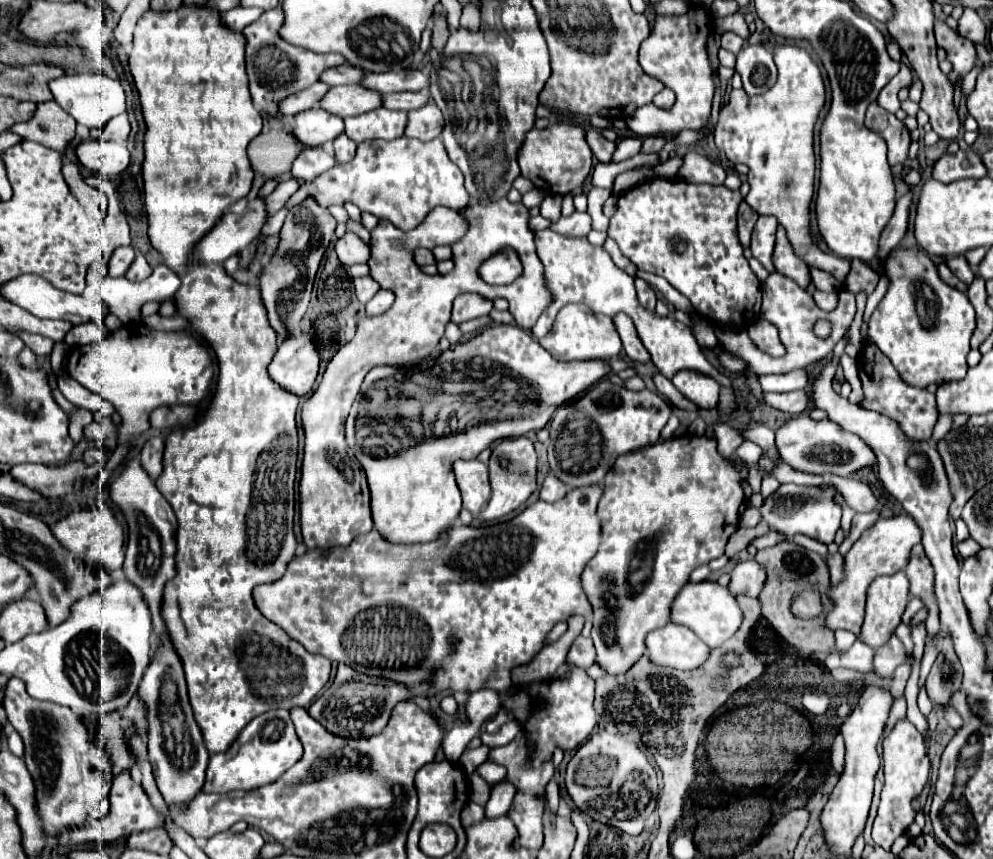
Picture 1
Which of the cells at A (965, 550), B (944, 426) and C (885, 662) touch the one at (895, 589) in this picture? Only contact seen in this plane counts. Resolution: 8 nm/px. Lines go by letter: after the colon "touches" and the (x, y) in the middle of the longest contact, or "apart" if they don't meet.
A: apart
B: apart
C: touches (884, 642)

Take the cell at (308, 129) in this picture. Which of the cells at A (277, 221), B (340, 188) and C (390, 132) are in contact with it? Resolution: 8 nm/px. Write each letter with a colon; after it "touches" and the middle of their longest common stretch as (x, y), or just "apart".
A: apart
B: apart
C: touches (344, 125)

